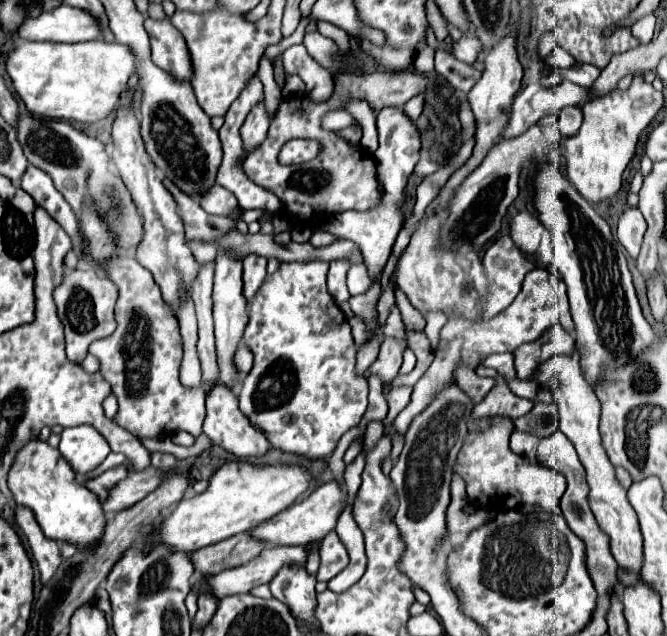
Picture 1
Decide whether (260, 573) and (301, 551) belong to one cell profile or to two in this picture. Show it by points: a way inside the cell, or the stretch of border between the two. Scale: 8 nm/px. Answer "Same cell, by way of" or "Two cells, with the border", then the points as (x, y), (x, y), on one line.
Same cell, by way of (278, 556)

